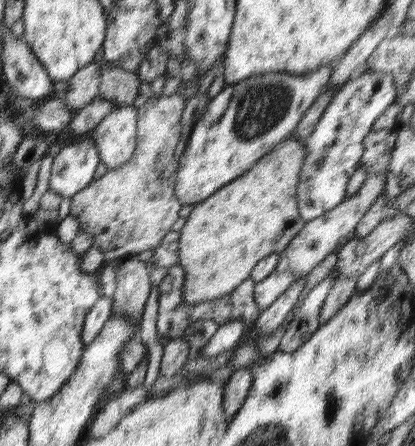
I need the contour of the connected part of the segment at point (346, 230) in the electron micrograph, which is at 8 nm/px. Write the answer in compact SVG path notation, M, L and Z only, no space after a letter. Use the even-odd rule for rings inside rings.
M387 171L369 174L355 195L343 199L341 204L322 214L319 218L305 223L305 226L291 239L287 248L278 253L279 260L275 270L254 287L255 305L259 310L269 308L281 294L285 294L285 290L289 290L289 286L293 282L297 282L299 278L306 278L313 268L323 262L329 254L334 253L334 248L340 247L347 238L353 235L359 220L369 210L382 190L385 190Z

